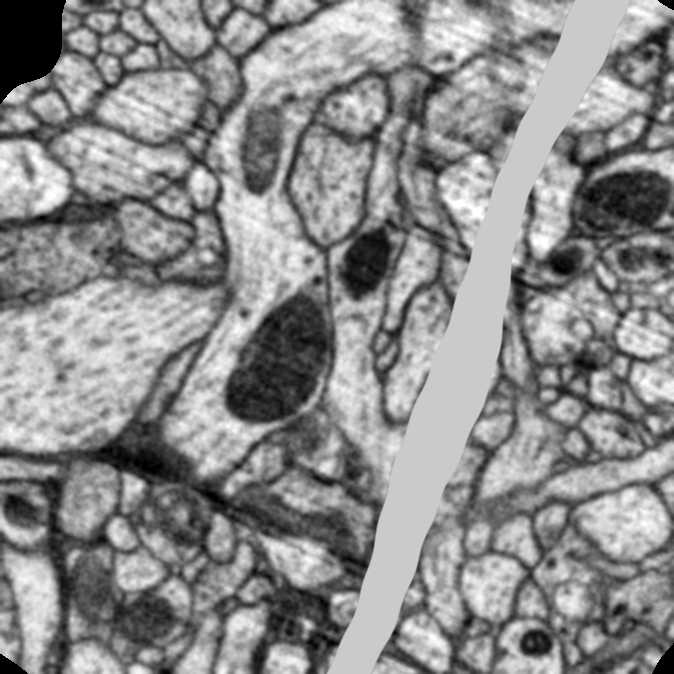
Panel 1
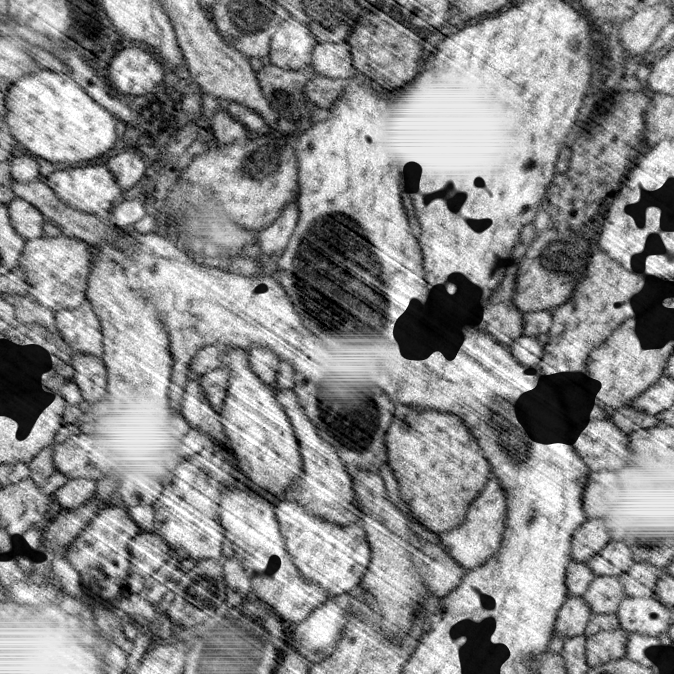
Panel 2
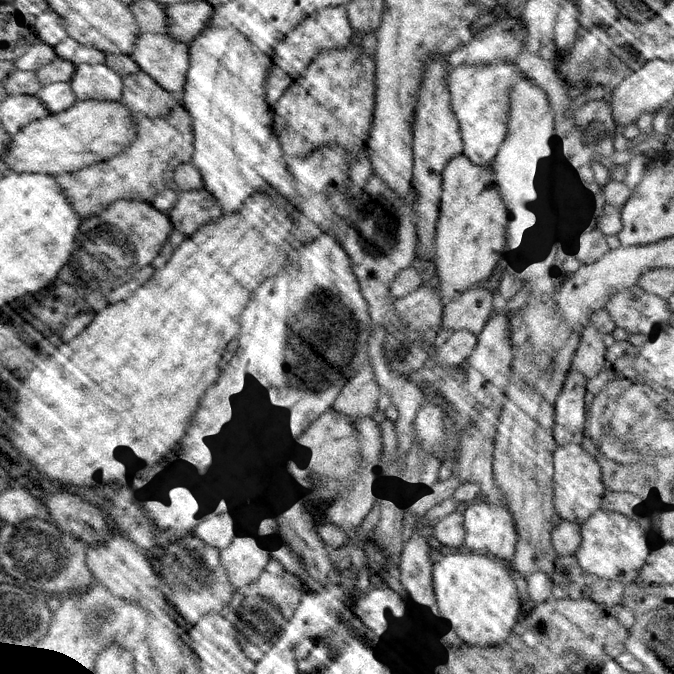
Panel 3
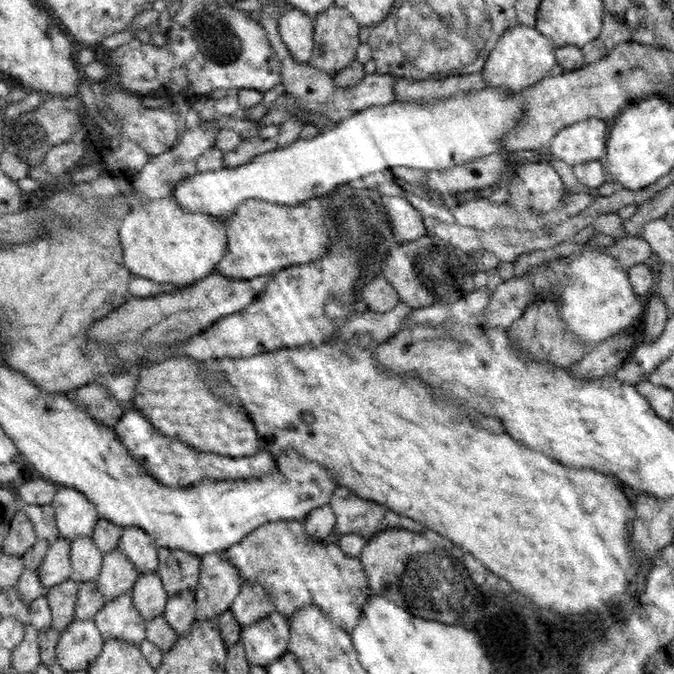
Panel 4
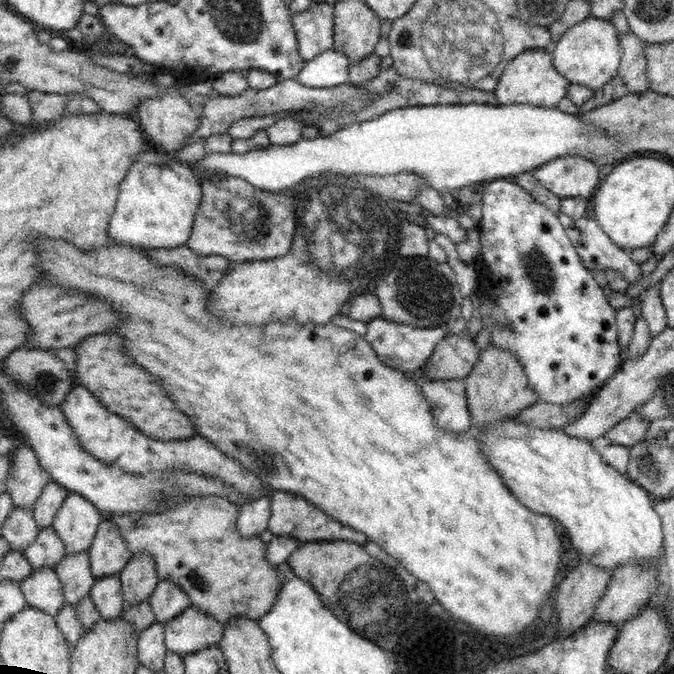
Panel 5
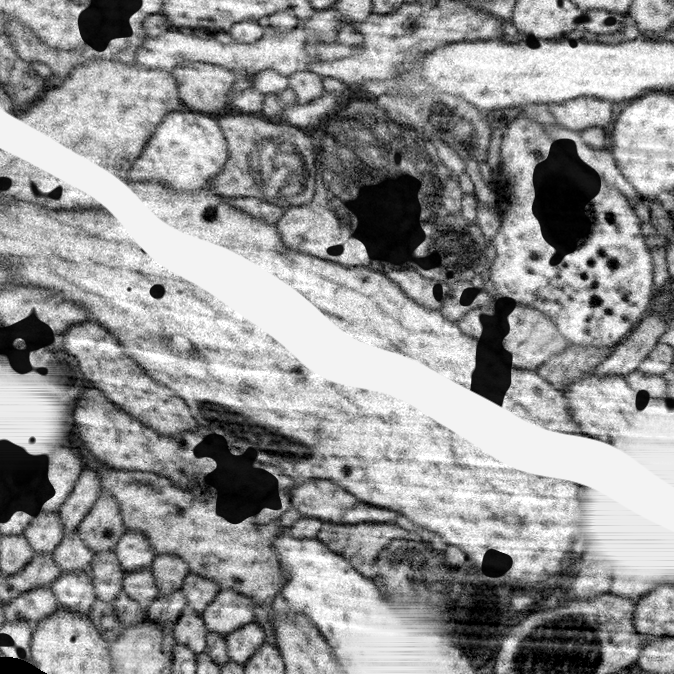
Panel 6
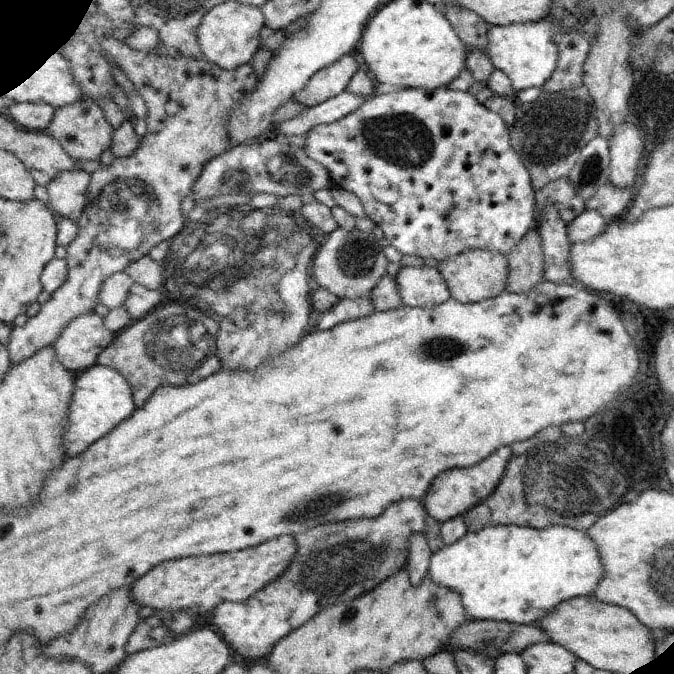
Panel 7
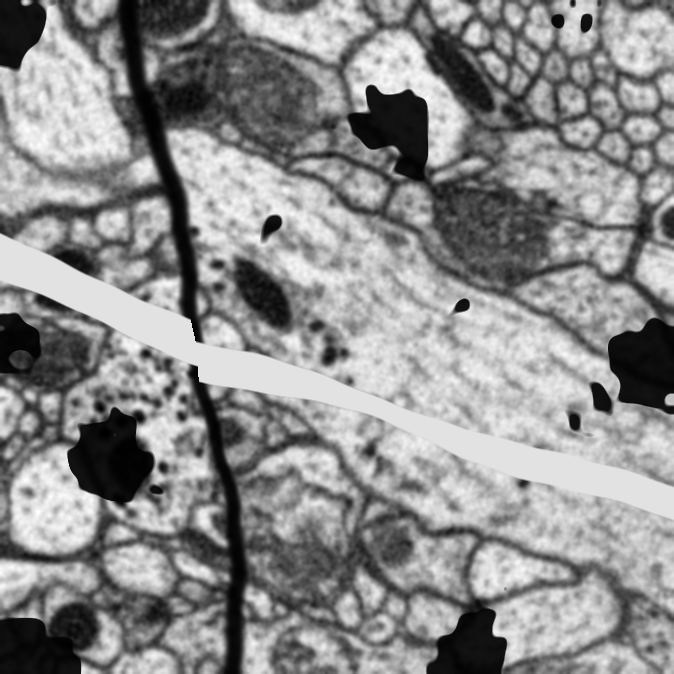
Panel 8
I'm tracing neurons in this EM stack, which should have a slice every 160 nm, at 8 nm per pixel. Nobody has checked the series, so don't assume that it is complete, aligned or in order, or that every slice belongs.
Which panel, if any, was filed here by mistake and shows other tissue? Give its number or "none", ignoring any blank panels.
none

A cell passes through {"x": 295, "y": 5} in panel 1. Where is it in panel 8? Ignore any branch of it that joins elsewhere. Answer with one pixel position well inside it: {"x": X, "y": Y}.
{"x": 613, "y": 145}

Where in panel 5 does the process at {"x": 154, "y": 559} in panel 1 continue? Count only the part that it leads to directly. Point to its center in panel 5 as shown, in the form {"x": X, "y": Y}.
{"x": 632, "y": 431}

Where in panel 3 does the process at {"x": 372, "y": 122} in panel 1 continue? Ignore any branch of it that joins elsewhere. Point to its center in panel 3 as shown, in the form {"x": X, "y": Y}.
{"x": 328, "y": 30}

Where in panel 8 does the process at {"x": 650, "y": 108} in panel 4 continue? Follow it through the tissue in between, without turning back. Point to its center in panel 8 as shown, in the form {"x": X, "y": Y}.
{"x": 56, "y": 510}

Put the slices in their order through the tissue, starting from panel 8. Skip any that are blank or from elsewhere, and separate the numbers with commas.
8, 7, 6, 5, 4, 3, 2, 1

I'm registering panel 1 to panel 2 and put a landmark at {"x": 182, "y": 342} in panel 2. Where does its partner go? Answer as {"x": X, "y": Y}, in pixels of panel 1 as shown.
{"x": 476, "y": 457}

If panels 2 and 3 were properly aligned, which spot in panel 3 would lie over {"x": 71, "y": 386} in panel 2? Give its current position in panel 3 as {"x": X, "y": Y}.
{"x": 605, "y": 375}

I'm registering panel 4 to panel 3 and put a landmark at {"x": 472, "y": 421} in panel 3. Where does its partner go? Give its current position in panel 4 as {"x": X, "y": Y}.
{"x": 486, "y": 182}

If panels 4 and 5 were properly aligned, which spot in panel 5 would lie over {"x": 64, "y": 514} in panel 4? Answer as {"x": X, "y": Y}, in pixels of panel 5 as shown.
{"x": 7, "y": 465}

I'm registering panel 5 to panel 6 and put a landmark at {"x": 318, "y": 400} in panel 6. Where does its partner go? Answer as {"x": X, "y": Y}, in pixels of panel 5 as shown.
{"x": 303, "y": 415}

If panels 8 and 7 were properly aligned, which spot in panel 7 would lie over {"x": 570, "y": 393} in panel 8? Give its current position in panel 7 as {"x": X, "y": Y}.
{"x": 168, "y": 527}

